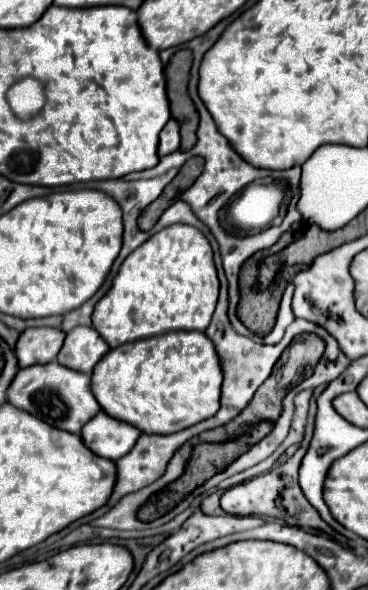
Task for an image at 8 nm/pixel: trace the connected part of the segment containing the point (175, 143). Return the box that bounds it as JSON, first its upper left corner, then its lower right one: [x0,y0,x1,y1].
[159,118,179,156]

